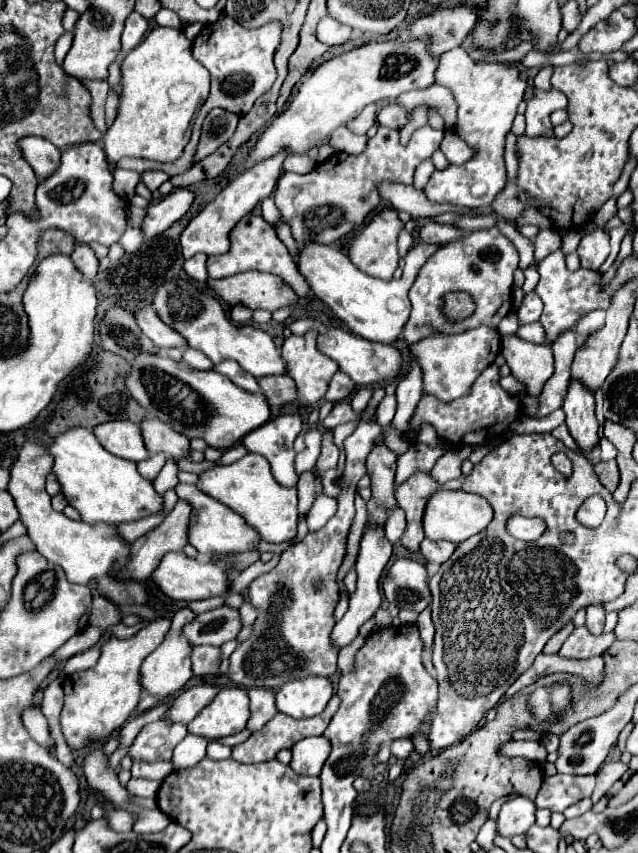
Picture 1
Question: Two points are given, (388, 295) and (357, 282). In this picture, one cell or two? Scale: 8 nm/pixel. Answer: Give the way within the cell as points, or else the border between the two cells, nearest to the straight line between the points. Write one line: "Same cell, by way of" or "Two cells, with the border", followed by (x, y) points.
Same cell, by way of (376, 290)

